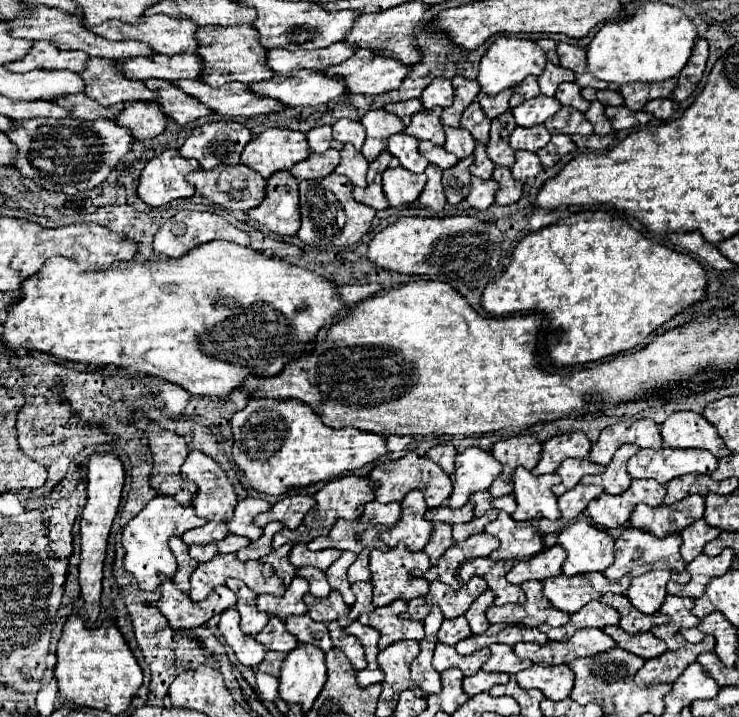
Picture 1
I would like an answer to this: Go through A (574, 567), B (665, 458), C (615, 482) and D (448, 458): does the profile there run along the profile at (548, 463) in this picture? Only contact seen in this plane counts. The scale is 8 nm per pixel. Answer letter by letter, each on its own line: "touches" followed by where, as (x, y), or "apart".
A: apart
B: apart
C: apart
D: apart

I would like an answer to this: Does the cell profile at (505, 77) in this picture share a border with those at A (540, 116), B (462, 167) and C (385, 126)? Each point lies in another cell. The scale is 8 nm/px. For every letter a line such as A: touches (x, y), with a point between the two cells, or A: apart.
A: apart
B: apart
C: apart

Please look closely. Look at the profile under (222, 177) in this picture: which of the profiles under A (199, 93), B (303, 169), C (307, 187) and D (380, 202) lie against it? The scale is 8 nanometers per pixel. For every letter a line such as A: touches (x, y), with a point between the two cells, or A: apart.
A: apart
B: apart
C: apart
D: apart

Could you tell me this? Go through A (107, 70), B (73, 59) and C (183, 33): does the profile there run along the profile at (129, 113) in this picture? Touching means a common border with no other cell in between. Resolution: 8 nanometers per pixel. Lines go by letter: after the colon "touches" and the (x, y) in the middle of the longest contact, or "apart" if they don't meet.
A: touches (139, 100)
B: apart
C: apart

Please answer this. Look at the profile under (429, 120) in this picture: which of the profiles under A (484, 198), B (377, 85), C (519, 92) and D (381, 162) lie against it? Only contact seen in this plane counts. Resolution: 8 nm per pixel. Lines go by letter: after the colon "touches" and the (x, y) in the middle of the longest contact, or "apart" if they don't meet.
A: apart
B: apart
C: apart
D: apart

